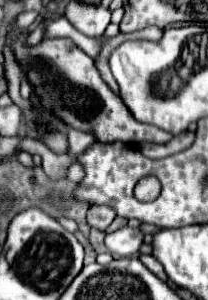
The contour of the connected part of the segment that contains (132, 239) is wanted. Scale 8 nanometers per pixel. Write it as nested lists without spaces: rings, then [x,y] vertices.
[[[128,225],[106,235],[106,249],[114,257],[134,257],[134,255],[138,255],[142,243],[144,243],[144,233],[140,229],[132,229]]]

